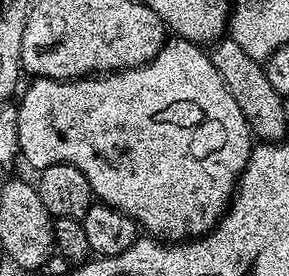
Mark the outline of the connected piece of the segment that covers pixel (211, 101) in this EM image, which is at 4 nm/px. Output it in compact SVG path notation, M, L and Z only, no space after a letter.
M168 38L158 50L158 54L150 62L137 68L127 68L121 72L93 74L78 80L45 80L36 78L24 92L24 97L16 104L18 116L18 142L20 156L33 170L39 170L51 164L73 164L86 178L92 187L92 195L101 204L109 204L111 208L122 210L135 220L147 235L165 242L195 240L197 236L205 236L217 222L223 218L232 202L232 194L236 191L236 183L244 172L246 162L254 147L252 127L246 122L242 110L238 110L238 102L234 102L234 94L226 90L222 82L222 74L214 70L211 55L201 45L193 44L183 38Z

